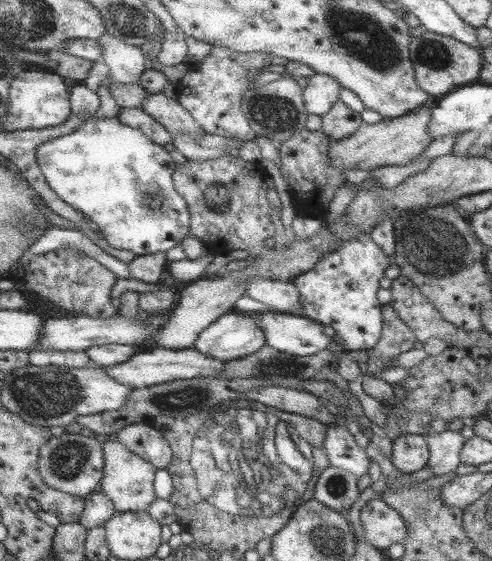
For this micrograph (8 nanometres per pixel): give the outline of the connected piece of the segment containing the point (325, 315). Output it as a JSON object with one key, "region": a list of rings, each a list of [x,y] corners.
{"region":[[[362,232],[344,240],[314,268],[292,280],[299,289],[304,316],[323,326],[331,326],[336,332],[333,347],[341,351],[372,349],[382,337],[381,304],[377,300],[377,290],[379,280],[385,277],[385,266],[389,268],[393,259],[384,254],[368,234]]]}

